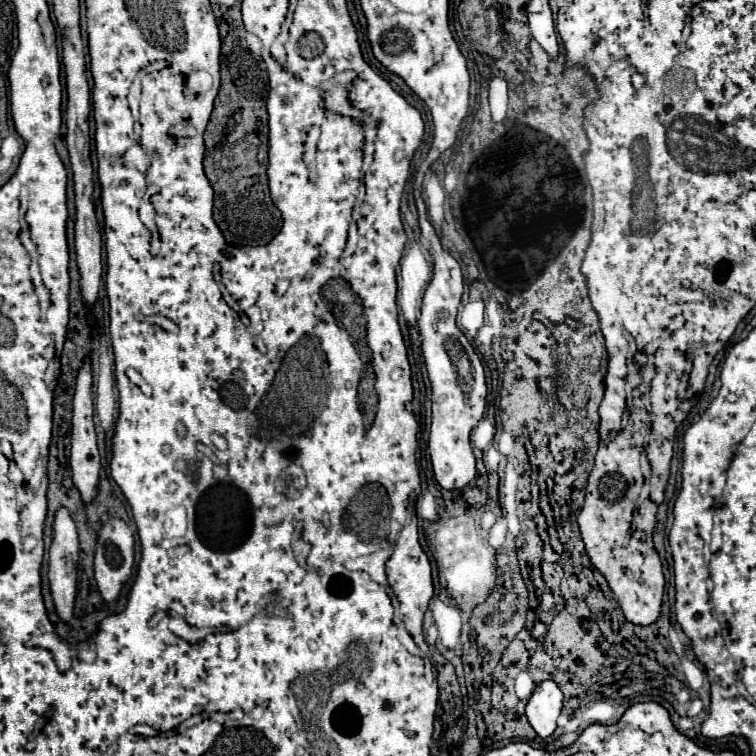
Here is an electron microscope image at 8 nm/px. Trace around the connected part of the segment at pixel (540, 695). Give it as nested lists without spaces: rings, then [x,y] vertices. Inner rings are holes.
[[[544,680],[536,686],[526,704],[530,726],[540,738],[548,738],[556,730],[556,720],[562,710],[562,690],[554,680]]]

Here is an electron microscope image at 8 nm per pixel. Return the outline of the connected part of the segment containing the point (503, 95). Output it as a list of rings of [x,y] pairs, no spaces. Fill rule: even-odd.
[[[492,78],[490,82],[490,110],[492,110],[492,120],[502,122],[506,118],[506,108],[508,108],[508,84],[504,78]]]

